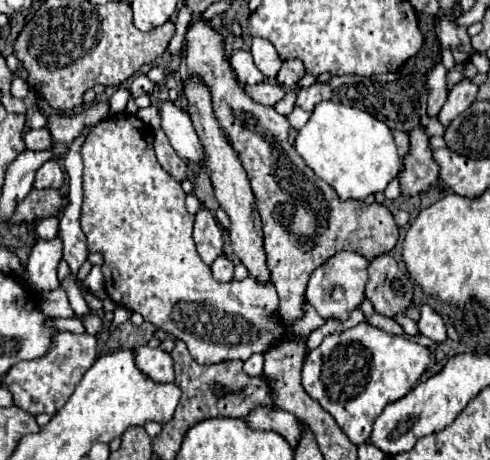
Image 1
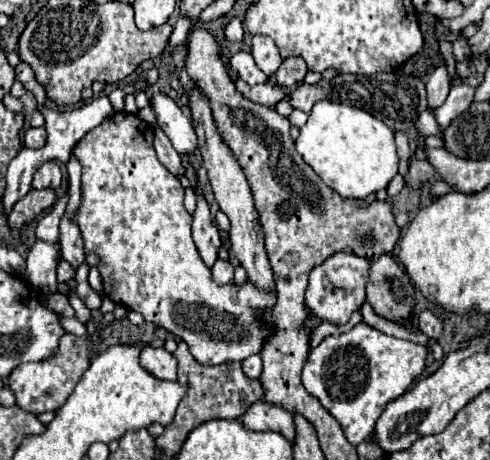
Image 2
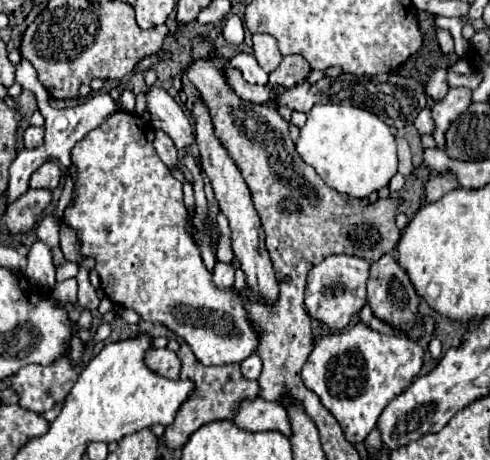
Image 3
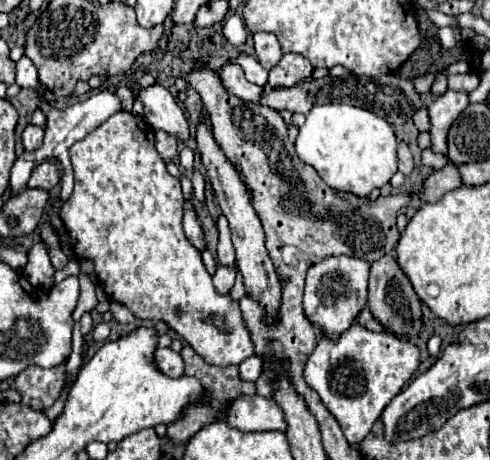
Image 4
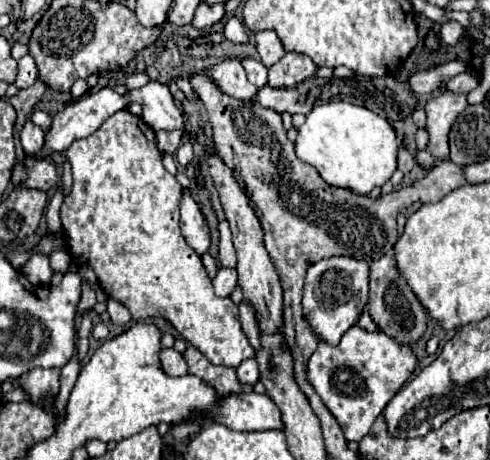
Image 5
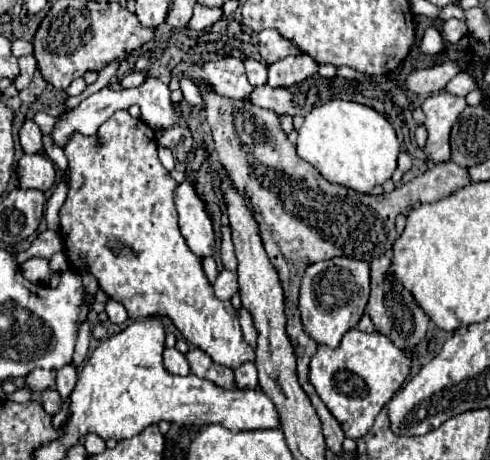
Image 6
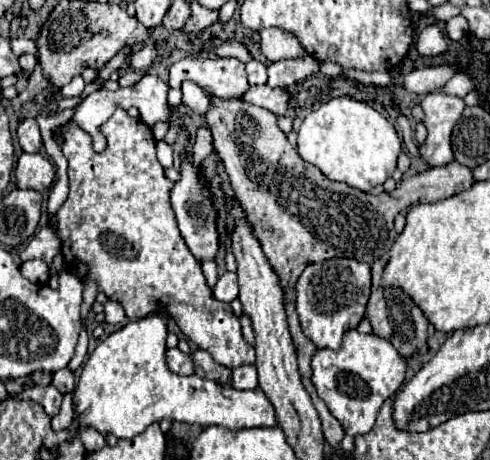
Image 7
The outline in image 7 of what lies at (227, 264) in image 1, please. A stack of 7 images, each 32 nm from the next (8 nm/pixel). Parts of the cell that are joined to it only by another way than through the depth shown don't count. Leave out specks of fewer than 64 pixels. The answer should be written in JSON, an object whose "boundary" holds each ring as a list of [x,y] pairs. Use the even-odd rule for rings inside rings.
{"boundary":[[[224,272],[216,286],[214,286],[214,296],[222,302],[232,302],[238,296],[238,276],[236,272]]]}

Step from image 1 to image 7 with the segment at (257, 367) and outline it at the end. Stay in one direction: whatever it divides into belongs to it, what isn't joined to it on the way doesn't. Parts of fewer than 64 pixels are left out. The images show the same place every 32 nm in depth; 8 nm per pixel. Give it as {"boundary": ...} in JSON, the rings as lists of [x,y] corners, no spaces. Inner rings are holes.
{"boundary":[[[244,364],[240,368],[234,368],[232,370],[232,386],[236,390],[254,390],[258,386],[256,366],[254,364]]]}

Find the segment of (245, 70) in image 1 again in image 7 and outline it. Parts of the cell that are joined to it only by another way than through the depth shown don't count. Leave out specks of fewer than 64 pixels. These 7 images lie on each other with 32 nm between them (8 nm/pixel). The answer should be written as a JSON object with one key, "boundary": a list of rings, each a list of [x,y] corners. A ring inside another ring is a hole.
{"boundary":[[[250,60],[246,64],[246,72],[248,72],[248,82],[250,84],[266,84],[266,66],[258,60]]]}

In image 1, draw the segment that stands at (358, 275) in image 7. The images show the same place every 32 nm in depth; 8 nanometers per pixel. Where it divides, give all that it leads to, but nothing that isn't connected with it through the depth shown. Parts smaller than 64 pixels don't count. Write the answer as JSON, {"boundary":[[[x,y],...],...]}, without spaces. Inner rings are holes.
{"boundary":[[[338,252],[328,262],[324,262],[320,268],[316,268],[310,276],[308,288],[306,288],[306,300],[316,308],[316,312],[322,318],[338,318],[346,320],[348,314],[360,306],[364,298],[364,284],[368,280],[366,274],[368,260],[356,252]]]}

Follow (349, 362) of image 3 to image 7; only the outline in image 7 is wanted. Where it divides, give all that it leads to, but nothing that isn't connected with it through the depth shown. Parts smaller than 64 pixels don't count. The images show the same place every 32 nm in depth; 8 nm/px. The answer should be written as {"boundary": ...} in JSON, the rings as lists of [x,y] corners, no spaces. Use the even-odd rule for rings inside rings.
{"boundary":[[[358,330],[346,332],[340,350],[320,348],[312,358],[312,384],[316,386],[318,396],[326,402],[328,410],[342,424],[342,428],[348,436],[366,434],[374,426],[380,406],[396,394],[396,390],[402,386],[404,378],[406,378],[406,358],[402,358],[400,352],[396,352],[396,348],[388,340],[384,340],[382,336],[360,334]]]}

